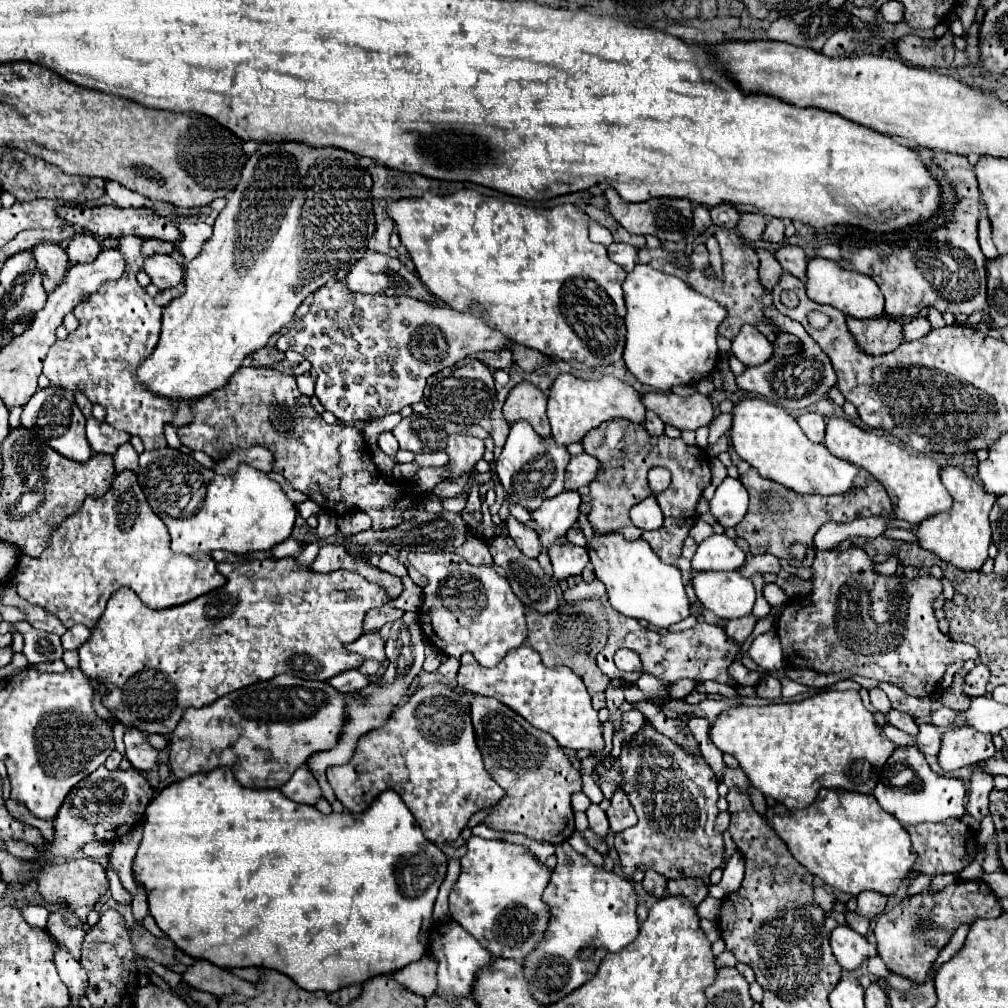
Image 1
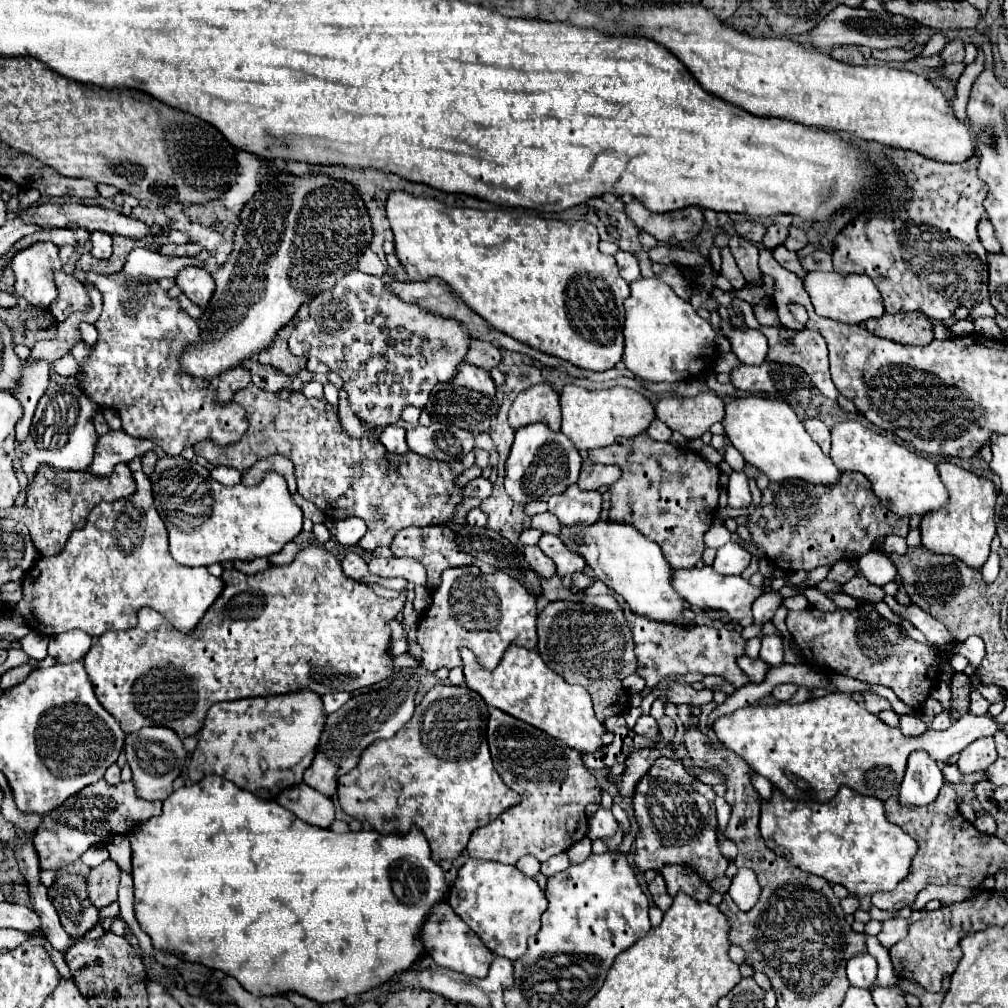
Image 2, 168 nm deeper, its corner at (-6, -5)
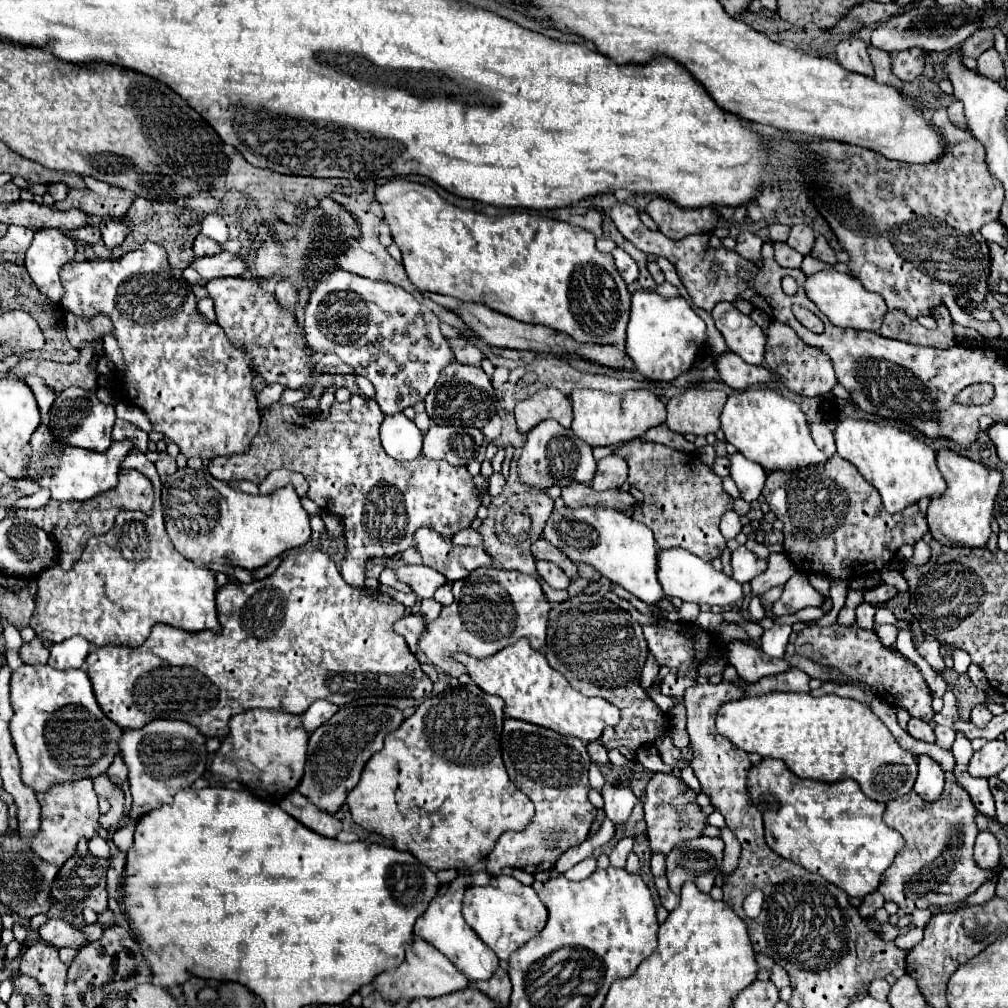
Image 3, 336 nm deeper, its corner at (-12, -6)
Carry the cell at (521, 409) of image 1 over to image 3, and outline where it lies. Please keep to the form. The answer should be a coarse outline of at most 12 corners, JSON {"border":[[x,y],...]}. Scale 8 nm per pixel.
{"border":[[555,388],[515,406],[517,428],[527,434],[547,418],[569,428],[573,408]]}

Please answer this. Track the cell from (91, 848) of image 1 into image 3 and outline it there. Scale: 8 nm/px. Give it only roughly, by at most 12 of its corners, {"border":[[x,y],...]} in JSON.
{"border":[[101,836],[89,840],[89,852],[107,858],[109,846]]}

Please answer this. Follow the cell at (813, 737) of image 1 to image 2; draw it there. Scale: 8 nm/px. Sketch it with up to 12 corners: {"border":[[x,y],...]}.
{"border":[[849,693],[749,705],[713,731],[789,799],[887,801],[937,763],[1003,729],[965,713],[905,737]]}

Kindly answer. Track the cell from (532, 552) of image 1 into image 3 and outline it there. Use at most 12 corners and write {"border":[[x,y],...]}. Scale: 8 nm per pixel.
{"border":[[537,562],[537,572],[555,590],[571,578],[551,562]]}

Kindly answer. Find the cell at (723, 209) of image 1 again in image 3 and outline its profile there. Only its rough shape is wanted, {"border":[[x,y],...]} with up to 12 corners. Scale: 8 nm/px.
{"border":[[771,224],[769,240],[785,242],[791,226]]}

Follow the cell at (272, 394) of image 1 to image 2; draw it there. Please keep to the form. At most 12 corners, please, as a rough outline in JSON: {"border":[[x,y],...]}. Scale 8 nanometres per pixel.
{"border":[[249,383],[249,429],[195,453],[241,473],[275,453],[301,497],[367,523],[357,543],[449,521],[447,463],[347,437],[327,401]]}

